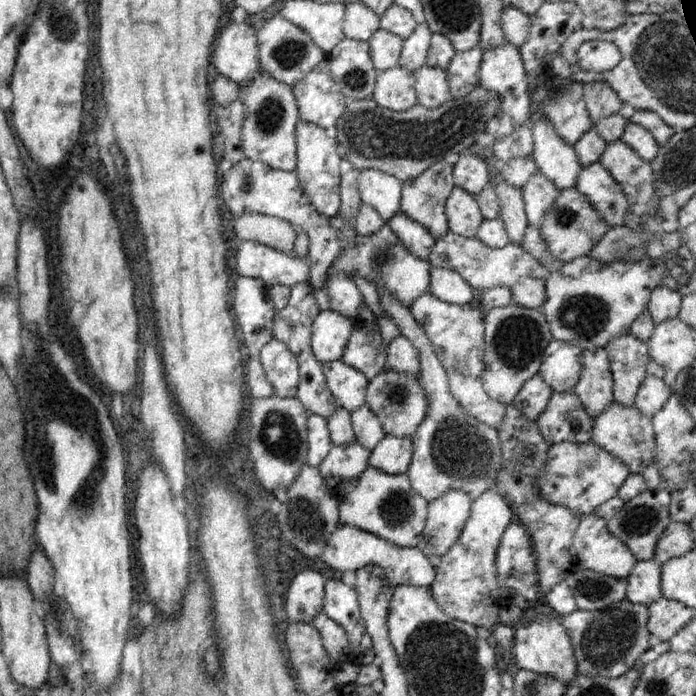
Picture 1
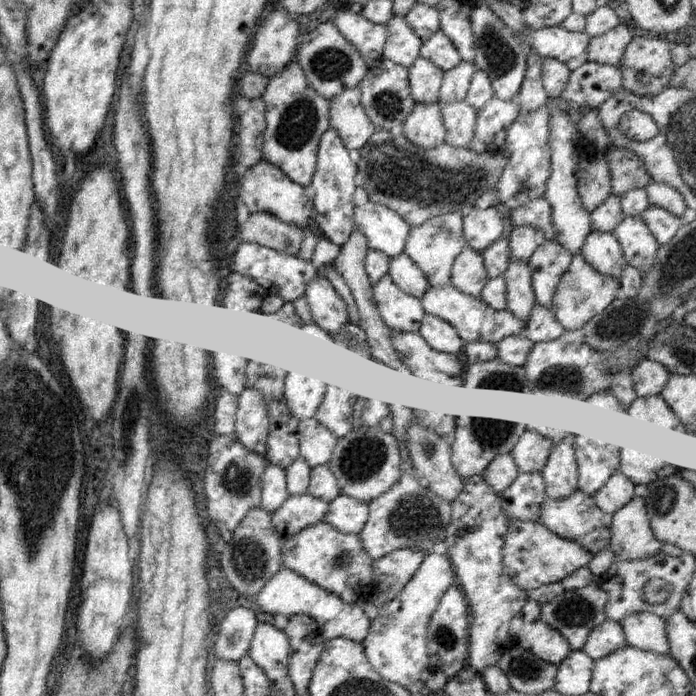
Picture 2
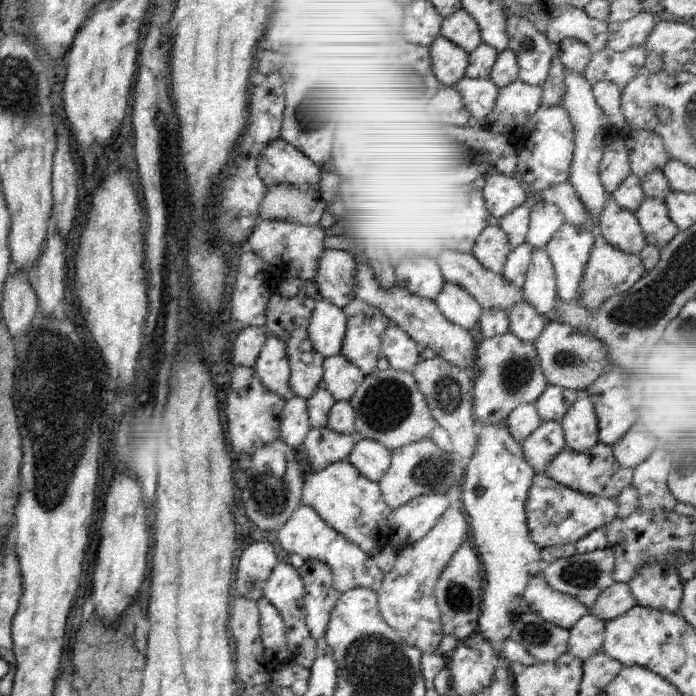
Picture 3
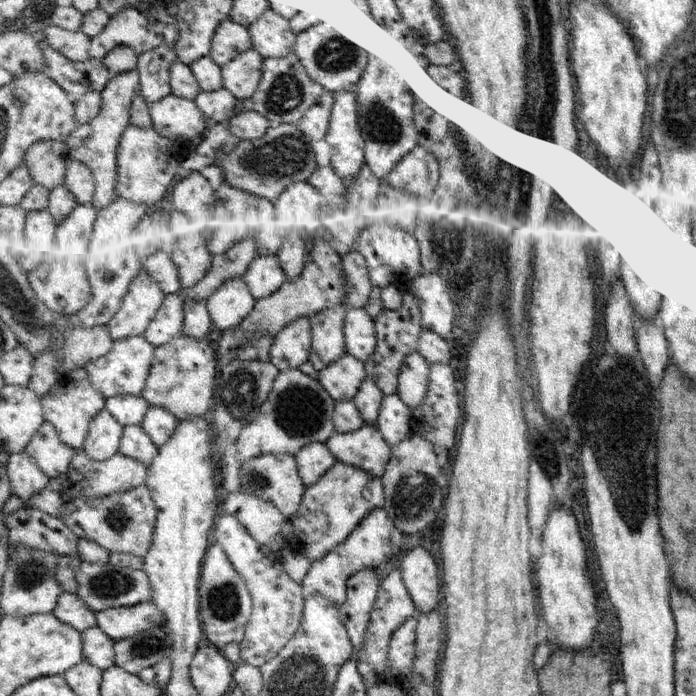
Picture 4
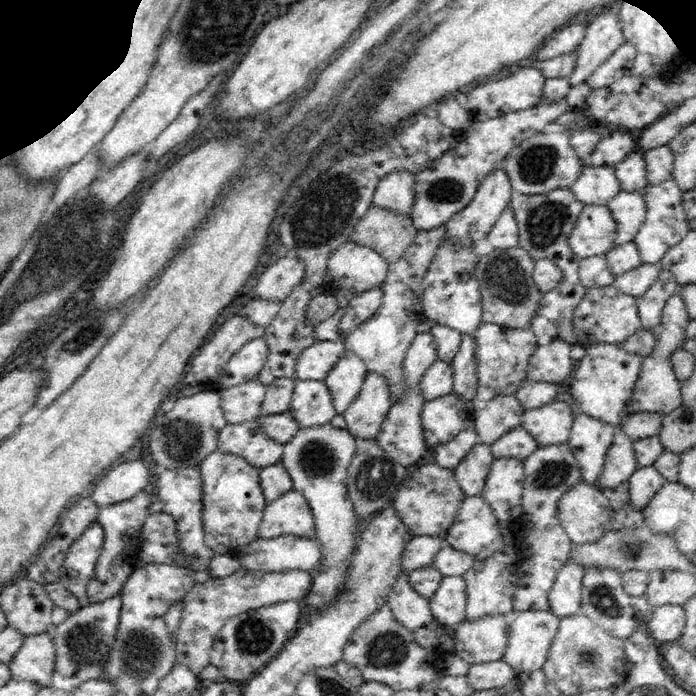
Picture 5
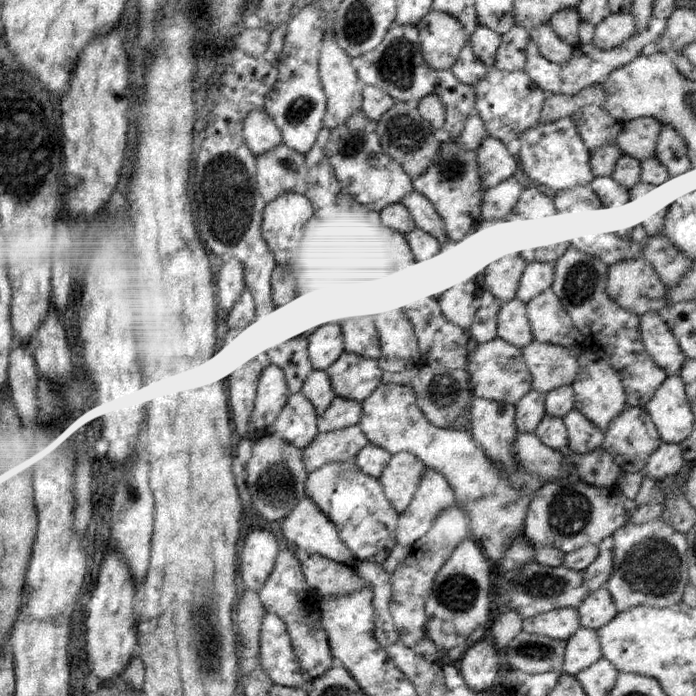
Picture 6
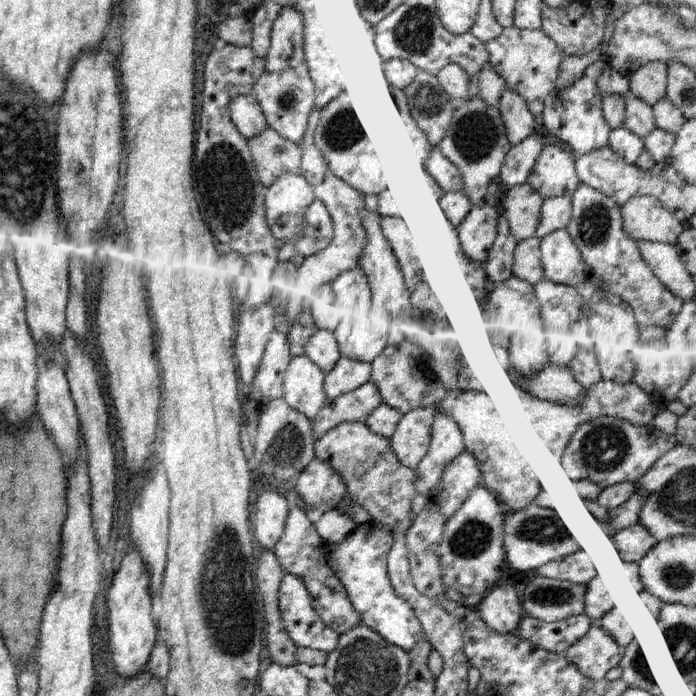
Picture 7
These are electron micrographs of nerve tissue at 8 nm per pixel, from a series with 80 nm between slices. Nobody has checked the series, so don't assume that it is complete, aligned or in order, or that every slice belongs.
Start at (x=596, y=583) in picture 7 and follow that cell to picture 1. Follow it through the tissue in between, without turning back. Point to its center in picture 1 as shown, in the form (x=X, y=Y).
(x=644, y=586)

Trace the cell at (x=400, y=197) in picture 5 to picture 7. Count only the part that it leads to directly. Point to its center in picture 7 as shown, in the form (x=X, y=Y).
(x=247, y=114)

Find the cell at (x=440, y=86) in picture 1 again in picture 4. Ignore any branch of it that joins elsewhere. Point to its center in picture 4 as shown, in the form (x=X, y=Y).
(x=218, y=106)

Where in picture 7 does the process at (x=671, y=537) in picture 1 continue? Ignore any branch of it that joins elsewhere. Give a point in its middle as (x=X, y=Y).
(x=632, y=543)

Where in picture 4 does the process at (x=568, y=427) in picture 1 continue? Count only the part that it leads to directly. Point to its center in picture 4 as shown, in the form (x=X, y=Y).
(x=134, y=444)

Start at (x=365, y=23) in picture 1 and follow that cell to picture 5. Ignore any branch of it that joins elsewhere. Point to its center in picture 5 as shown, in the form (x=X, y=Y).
(x=596, y=186)

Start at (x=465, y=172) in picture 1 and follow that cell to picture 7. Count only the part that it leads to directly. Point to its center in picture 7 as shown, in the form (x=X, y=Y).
(x=520, y=123)

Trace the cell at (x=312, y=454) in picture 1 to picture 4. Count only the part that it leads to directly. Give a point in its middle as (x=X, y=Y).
(x=393, y=420)

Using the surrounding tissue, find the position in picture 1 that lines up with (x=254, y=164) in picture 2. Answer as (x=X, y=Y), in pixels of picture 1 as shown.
(x=233, y=163)

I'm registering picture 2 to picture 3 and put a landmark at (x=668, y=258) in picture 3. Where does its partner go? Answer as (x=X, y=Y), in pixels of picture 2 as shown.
(x=649, y=274)

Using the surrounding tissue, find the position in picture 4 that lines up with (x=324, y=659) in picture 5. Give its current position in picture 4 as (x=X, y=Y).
(x=158, y=565)

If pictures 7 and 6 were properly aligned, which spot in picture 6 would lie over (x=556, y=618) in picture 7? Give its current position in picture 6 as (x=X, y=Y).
(x=532, y=672)

